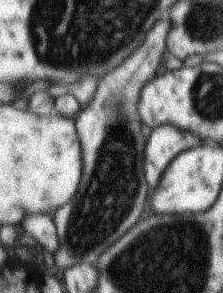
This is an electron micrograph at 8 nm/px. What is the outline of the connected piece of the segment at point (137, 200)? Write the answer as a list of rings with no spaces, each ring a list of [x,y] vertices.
[[[170,16],[159,20],[147,34],[145,44],[114,71],[105,74],[94,97],[75,119],[83,142],[85,172],[78,195],[53,214],[60,238],[60,247],[53,256],[53,270],[59,277],[65,277],[65,272],[79,263],[97,265],[102,254],[141,220],[151,190],[143,170],[150,129],[140,119],[138,104],[142,88],[163,70],[171,27]]]

